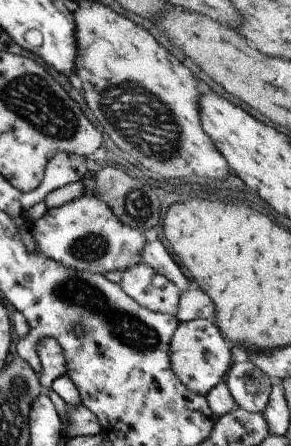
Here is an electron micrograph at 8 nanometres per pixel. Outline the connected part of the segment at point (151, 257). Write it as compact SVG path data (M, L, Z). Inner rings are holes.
M148 236L148 239L145 240L141 261L150 266L157 274L163 275L175 284L179 292L188 290L190 282L183 276L181 269L157 239Z

